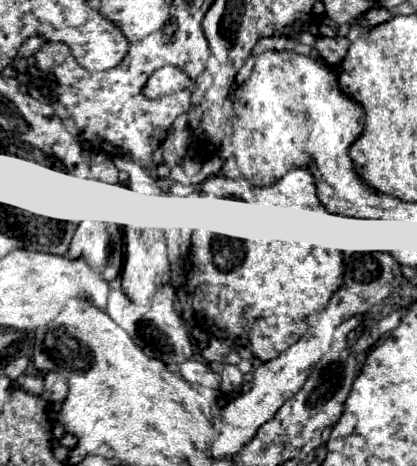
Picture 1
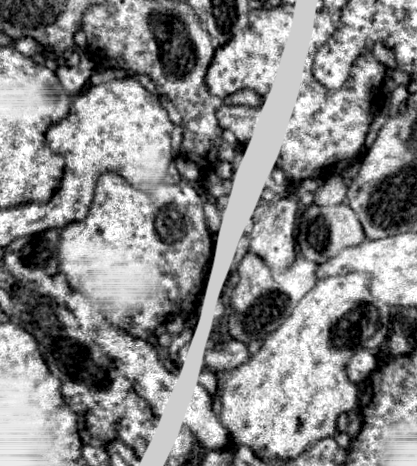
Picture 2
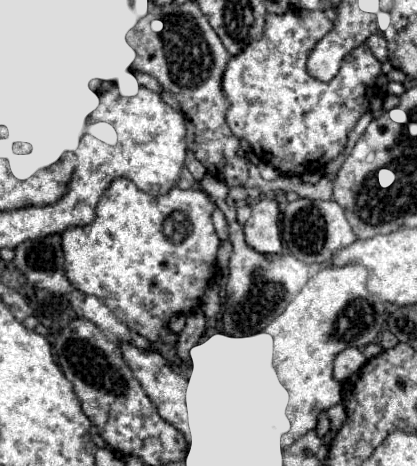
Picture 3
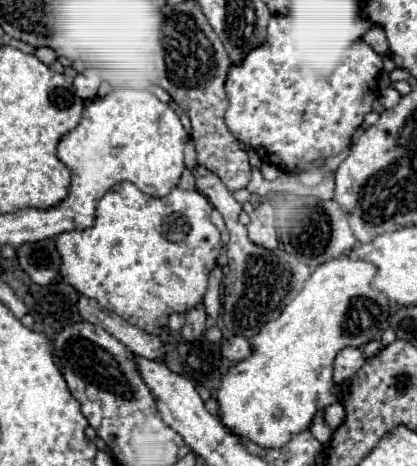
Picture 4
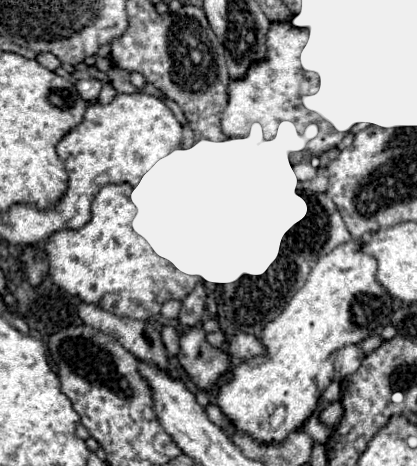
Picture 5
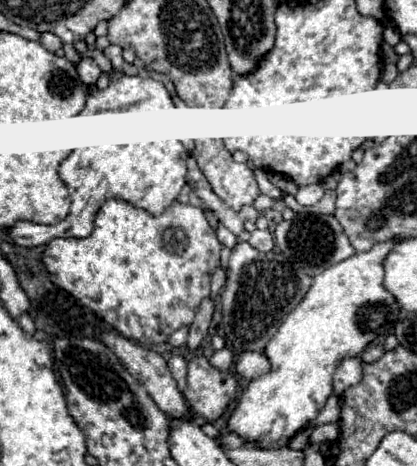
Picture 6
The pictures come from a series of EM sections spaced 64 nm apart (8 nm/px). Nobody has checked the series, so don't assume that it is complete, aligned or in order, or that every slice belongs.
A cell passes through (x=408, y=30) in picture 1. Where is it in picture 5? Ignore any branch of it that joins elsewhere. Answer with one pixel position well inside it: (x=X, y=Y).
(x=13, y=109)

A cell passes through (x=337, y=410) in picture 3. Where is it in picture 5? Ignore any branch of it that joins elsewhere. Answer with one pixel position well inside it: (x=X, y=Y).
(x=332, y=415)

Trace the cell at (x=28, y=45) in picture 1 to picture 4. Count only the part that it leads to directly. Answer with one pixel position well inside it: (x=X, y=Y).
(x=376, y=37)

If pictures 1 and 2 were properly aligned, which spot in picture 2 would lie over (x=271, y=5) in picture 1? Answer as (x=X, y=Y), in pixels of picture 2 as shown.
(x=129, y=35)

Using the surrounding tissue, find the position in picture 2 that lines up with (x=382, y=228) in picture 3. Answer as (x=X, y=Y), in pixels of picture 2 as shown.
(x=393, y=232)

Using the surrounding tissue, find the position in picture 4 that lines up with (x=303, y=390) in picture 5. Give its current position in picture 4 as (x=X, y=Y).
(x=302, y=388)

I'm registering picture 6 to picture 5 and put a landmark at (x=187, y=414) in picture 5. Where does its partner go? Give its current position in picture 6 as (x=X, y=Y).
(x=193, y=440)

